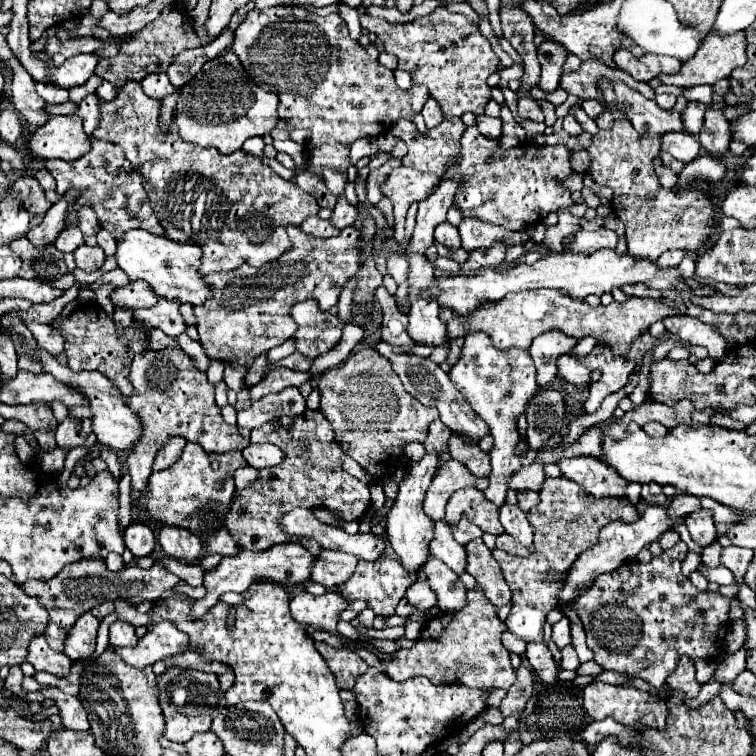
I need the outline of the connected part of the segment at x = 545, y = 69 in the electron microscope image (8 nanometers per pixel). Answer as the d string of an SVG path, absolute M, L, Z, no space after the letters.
M545 40L537 50L537 58L541 64L539 90L551 94L559 86L559 74L563 72L563 62L567 58L567 50L555 42Z

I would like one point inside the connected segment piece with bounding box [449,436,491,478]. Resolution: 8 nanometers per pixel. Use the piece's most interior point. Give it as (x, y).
(473, 457)

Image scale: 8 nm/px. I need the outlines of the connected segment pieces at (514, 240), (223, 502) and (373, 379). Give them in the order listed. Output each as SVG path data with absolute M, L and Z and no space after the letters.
M463 218L463 222L459 224L459 234L461 234L461 242L463 242L465 250L487 248L495 240L505 240L507 244L521 244L521 242L529 240L529 234L525 230L509 232L495 224L475 220L475 218Z
M191 442L185 444L179 460L161 470L153 472L149 476L149 486L147 486L147 496L145 496L145 512L149 518L171 524L171 526L181 526L193 530L199 538L207 540L207 522L205 522L205 512L209 506L209 514L213 510L227 510L233 496L235 496L235 484L233 484L233 472L241 466L247 466L245 458L235 458L235 452L227 454L205 454L201 446L195 446Z
M369 346L353 352L339 368L323 372L317 388L321 390L319 410L331 422L335 440L373 478L391 476L403 458L403 446L411 440L423 442L429 424L439 418L433 406L423 406L407 394L391 362Z

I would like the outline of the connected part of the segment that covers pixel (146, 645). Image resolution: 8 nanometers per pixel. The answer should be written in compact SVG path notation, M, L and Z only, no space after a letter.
M159 622L149 628L149 632L139 638L133 648L119 648L119 656L135 668L155 664L157 660L177 656L189 650L187 634L183 634L173 622Z

